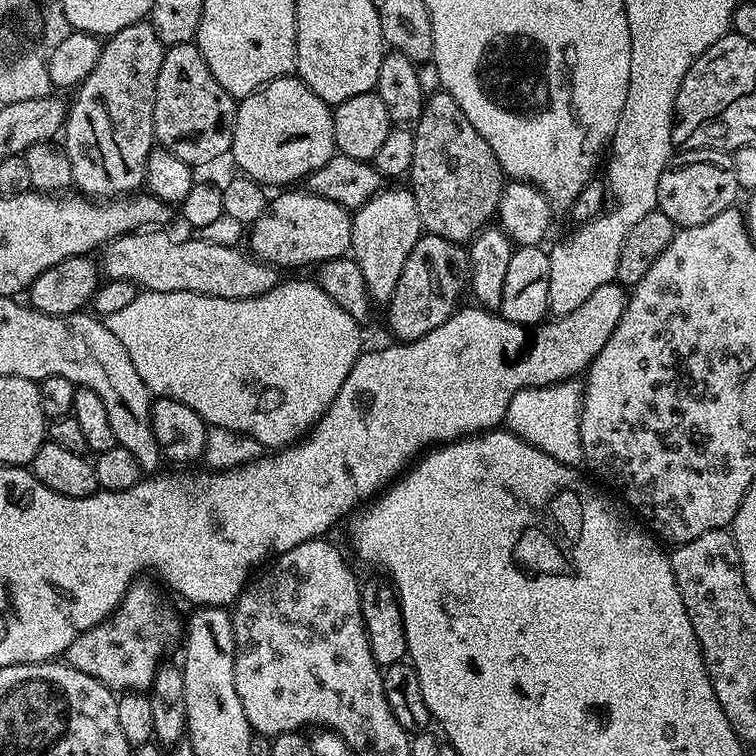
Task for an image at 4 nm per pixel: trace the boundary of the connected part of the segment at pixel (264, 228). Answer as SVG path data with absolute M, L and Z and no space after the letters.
M284 190L281 196L269 199L262 218L250 225L252 232L251 255L267 260L277 270L304 268L307 264L319 266L325 260L348 256L352 246L352 212L330 202L330 198L318 198L307 190Z

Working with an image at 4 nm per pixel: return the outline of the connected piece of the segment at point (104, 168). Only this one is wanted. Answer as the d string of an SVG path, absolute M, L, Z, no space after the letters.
M141 18L138 23L111 33L103 41L98 66L94 66L94 70L90 70L88 77L75 89L76 97L68 104L68 119L62 129L62 147L70 158L72 183L83 195L89 198L119 198L135 193L143 185L146 158L150 158L156 144L152 107L165 47L158 34L154 34L154 26Z

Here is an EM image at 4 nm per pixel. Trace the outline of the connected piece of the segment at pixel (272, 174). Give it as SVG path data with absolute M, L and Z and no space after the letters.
M295 75L271 80L237 103L230 160L262 185L295 185L295 180L303 181L318 166L326 166L336 152L332 114L330 105Z

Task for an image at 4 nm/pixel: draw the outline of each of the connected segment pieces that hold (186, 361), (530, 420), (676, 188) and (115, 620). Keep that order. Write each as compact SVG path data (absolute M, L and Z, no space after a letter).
M290 280L281 282L266 294L246 298L245 300L231 300L230 298L214 298L206 294L194 294L193 292L145 292L137 291L134 302L130 302L123 310L117 310L115 314L103 317L106 330L126 346L126 354L130 354L130 362L134 362L134 370L138 370L138 378L146 382L148 391L156 398L177 400L190 410L194 410L204 420L205 425L213 428L225 428L228 431L238 432L243 436L251 436L265 449L279 450L293 442L299 441L305 435L306 430L328 411L330 402L338 394L342 382L346 382L346 374L354 366L354 362L360 357L362 345L360 345L361 325L326 290L320 288L319 283L308 280Z
M575 379L563 380L560 384L551 384L541 388L523 388L510 398L508 415L506 417L507 431L513 432L518 438L522 438L527 444L534 445L538 450L550 454L563 464L572 464L573 461L583 461L582 442L580 441L580 402L582 399L582 388Z
M690 148L677 151L662 170L662 178L658 178L656 208L666 214L670 222L680 228L689 228L710 222L714 214L722 214L722 210L733 207L737 203L736 195L741 195L741 192L738 177L734 175L734 162L727 151Z
M140 583L131 584L112 615L74 638L66 653L66 662L74 670L98 678L98 682L117 694L151 689L156 671L165 659L164 651L182 636L182 620L156 597L150 585Z

